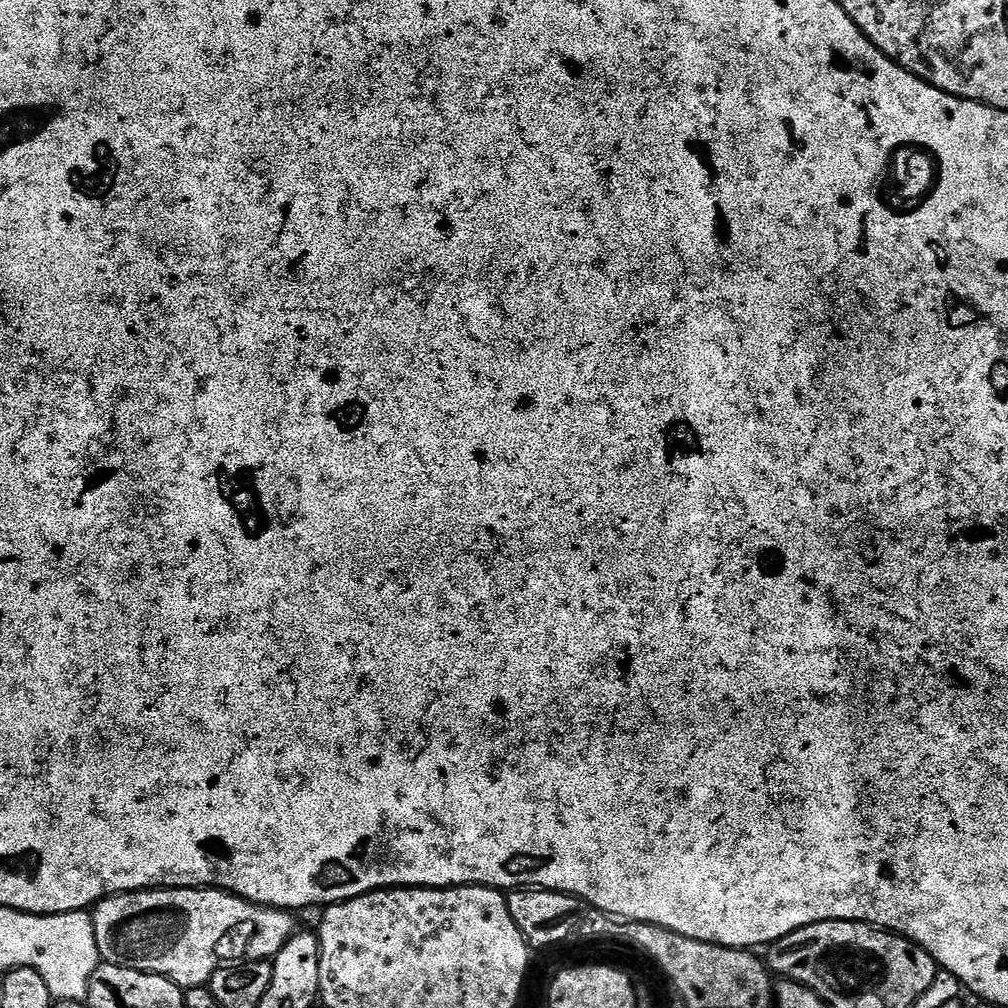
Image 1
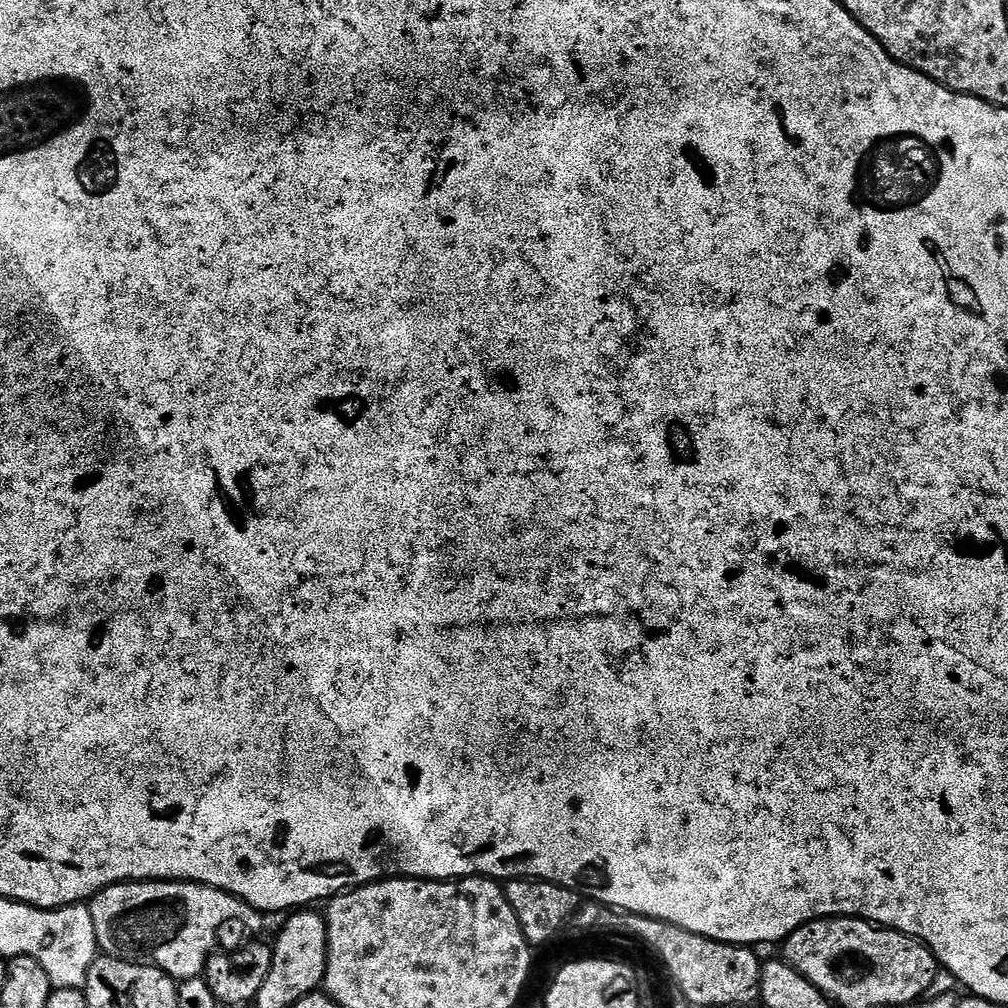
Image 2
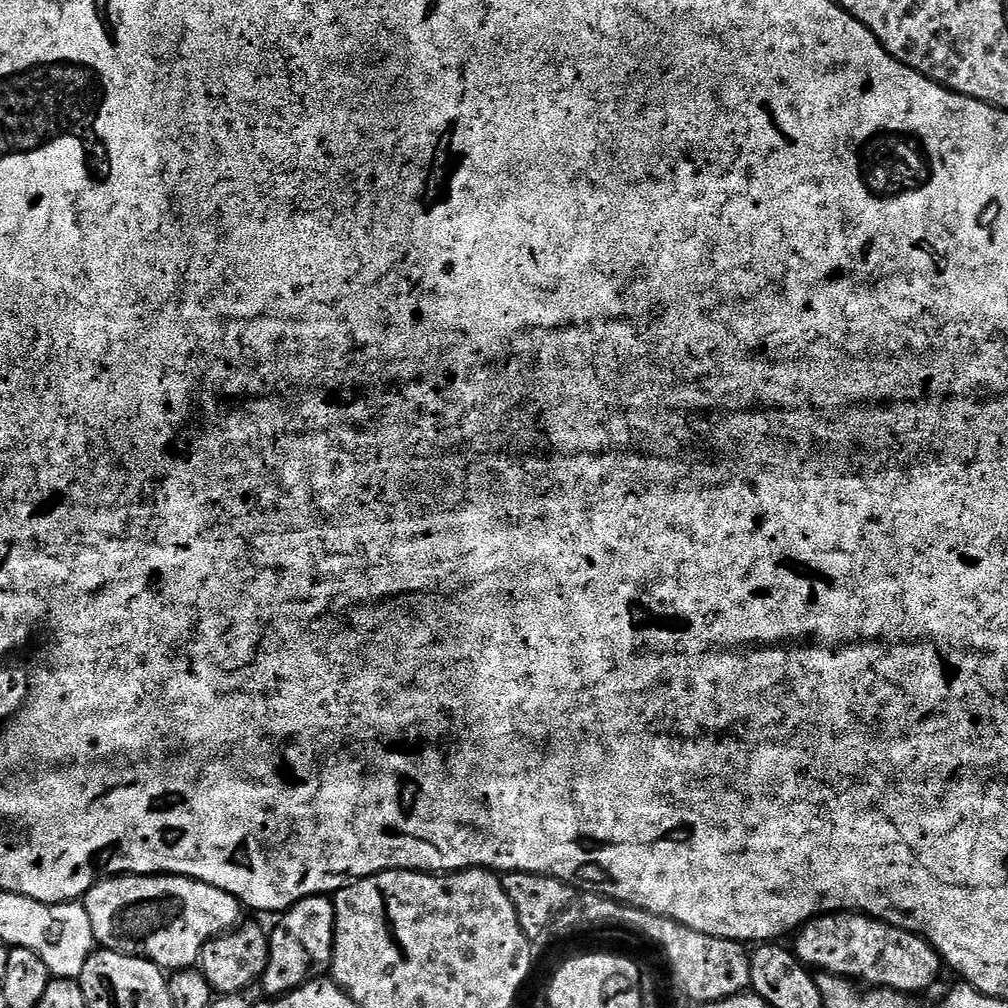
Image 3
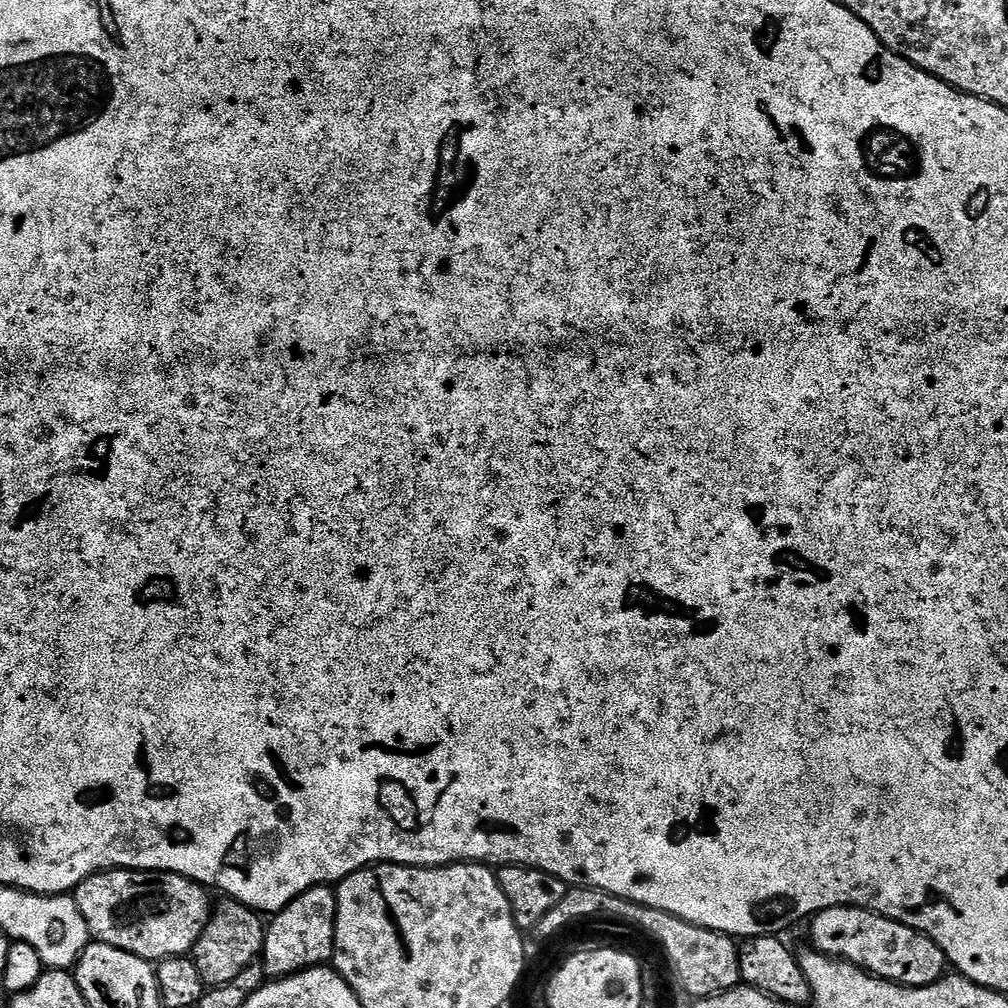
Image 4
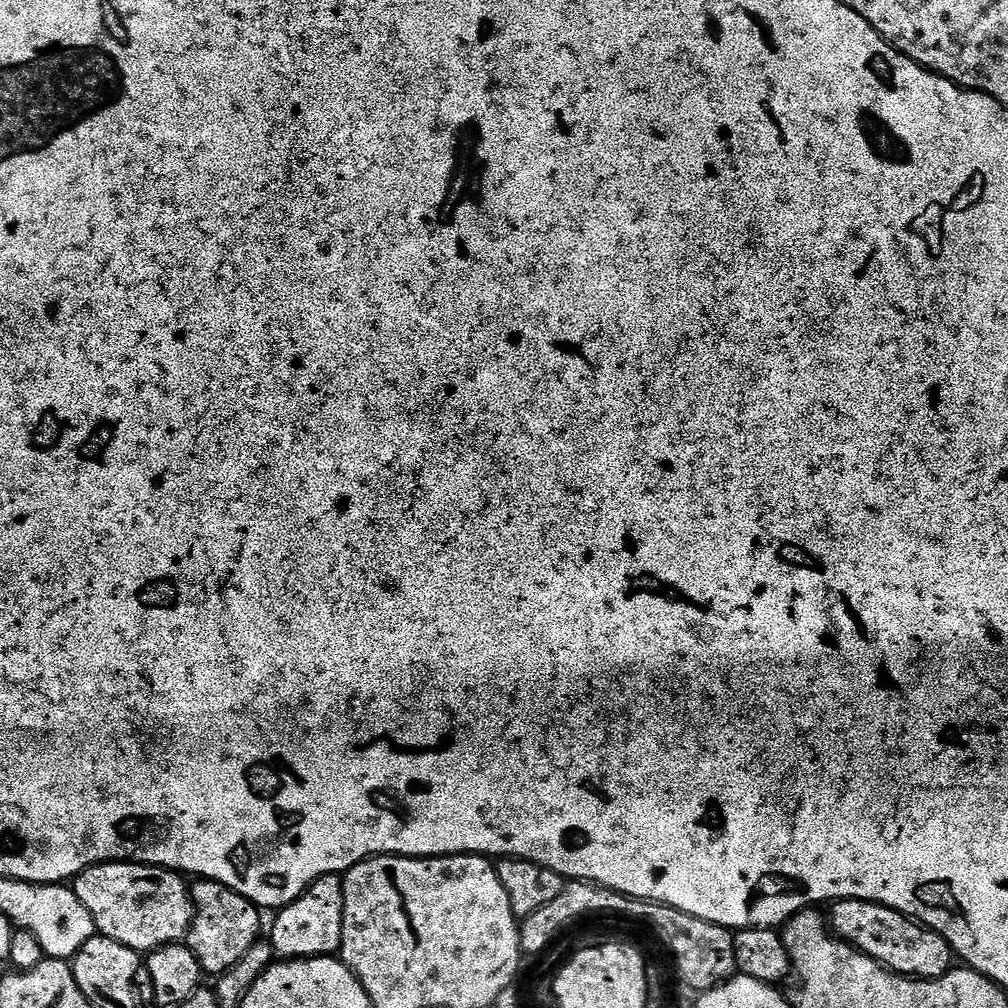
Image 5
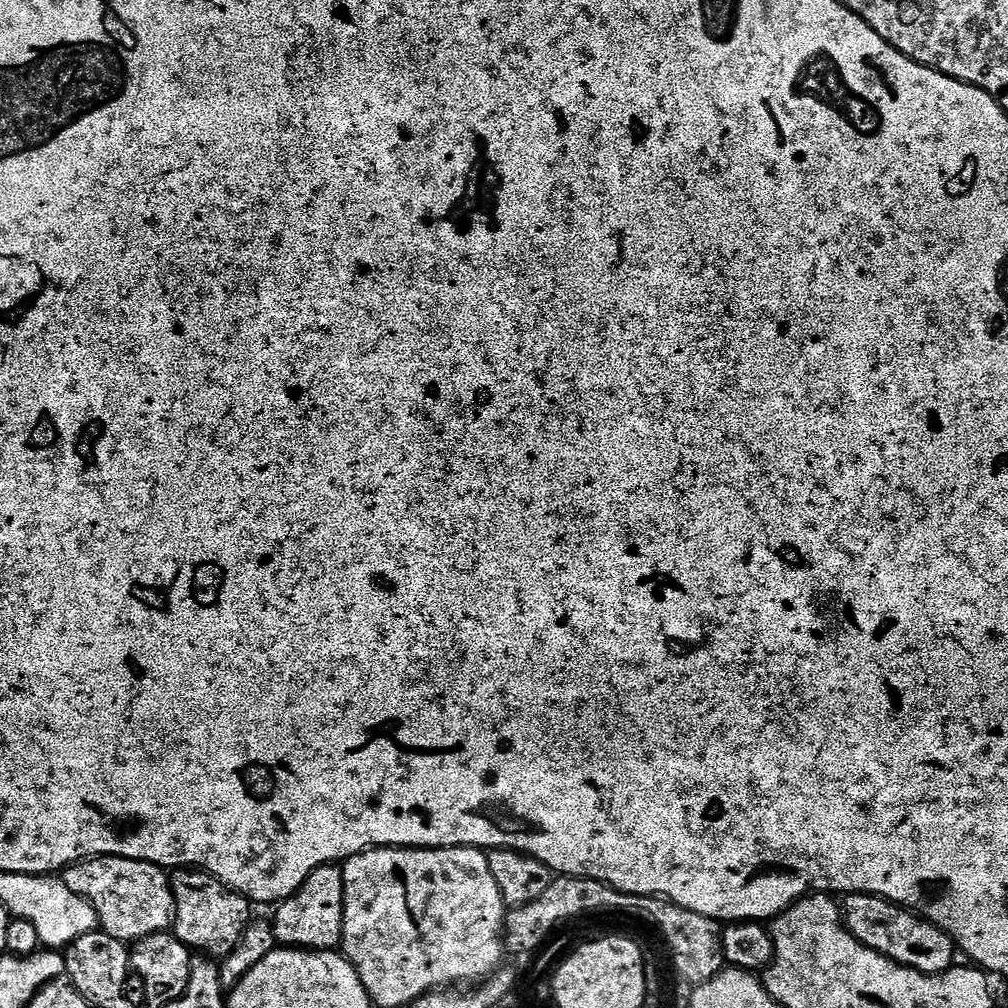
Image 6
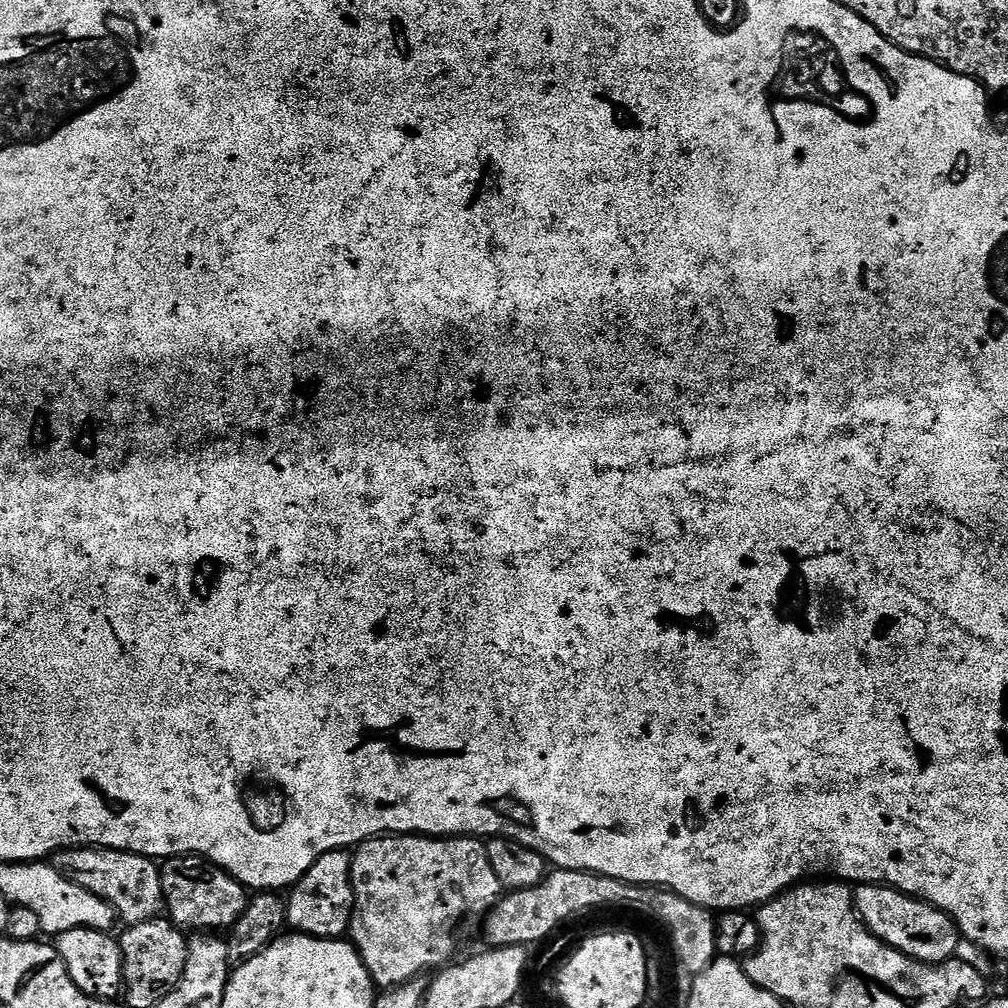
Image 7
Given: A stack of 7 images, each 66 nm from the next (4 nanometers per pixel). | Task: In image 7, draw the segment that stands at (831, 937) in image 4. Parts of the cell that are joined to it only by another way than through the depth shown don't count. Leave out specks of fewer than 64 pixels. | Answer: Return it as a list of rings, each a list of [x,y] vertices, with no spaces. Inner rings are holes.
[[[862,884],[855,889],[856,913],[868,928],[869,932],[907,956],[921,960],[923,964],[941,964],[953,959],[962,939],[960,929],[942,910],[924,900],[917,900],[890,888],[886,884]]]

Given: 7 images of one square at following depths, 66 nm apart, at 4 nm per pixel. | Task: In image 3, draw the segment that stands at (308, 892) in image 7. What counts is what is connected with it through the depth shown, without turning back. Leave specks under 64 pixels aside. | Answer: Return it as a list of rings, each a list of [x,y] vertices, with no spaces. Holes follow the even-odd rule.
[[[331,895],[307,896],[299,900],[293,908],[287,909],[277,920],[280,921],[277,922],[276,929],[271,929],[268,937],[270,958],[262,977],[263,995],[268,998],[285,996],[287,992],[301,988],[309,980],[323,977],[331,969],[332,955],[334,954],[334,934],[336,933],[336,905]]]

